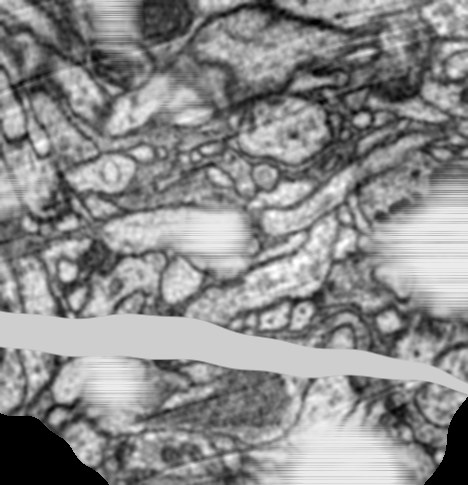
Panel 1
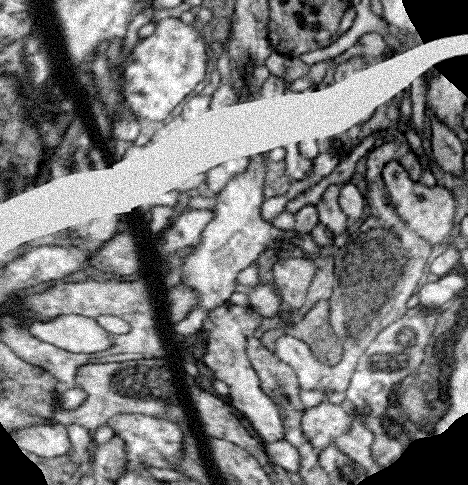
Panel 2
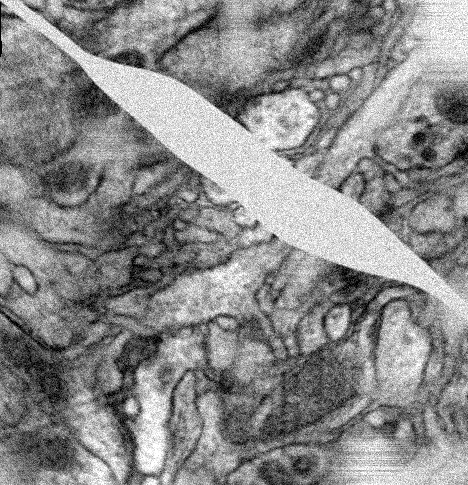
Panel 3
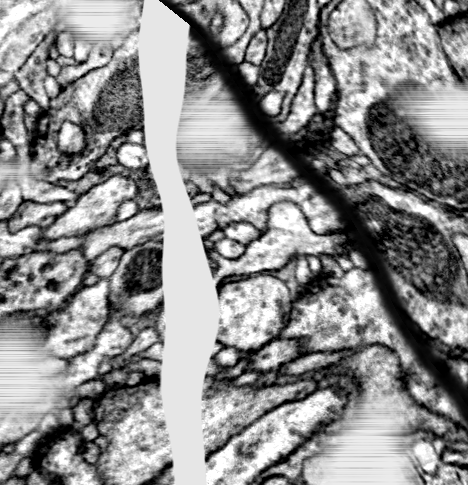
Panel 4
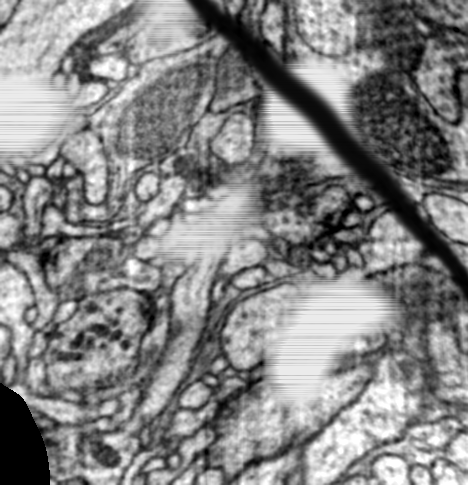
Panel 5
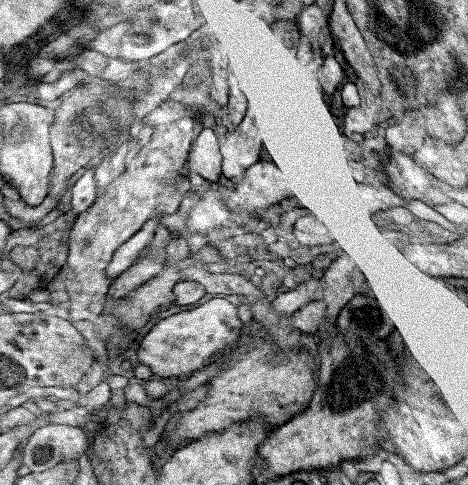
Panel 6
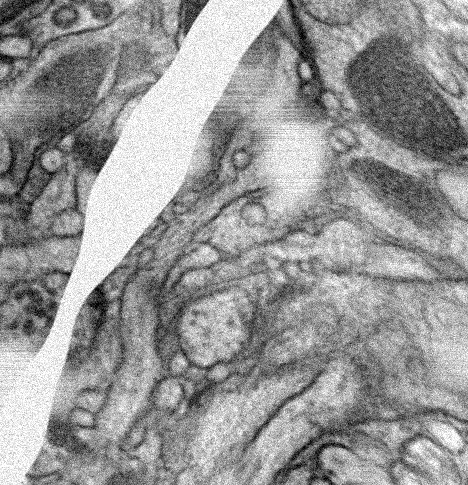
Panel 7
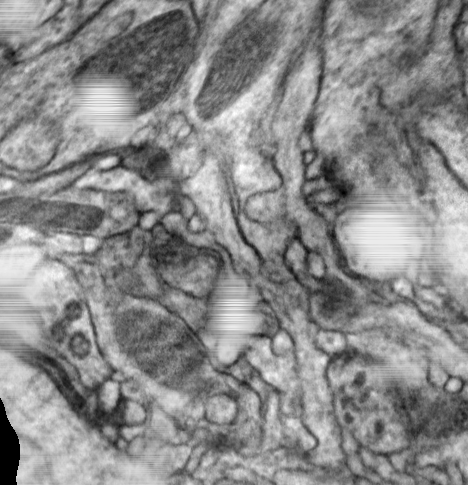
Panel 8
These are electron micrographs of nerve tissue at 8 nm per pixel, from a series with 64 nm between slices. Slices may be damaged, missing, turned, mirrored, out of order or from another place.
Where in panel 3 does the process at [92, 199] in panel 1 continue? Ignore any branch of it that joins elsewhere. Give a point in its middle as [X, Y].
[134, 302]

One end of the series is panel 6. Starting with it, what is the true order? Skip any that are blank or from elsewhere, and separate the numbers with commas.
6, 1, 3, 2, 5, 7, 8, 4

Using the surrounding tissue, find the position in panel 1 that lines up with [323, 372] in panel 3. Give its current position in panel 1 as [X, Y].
[260, 383]

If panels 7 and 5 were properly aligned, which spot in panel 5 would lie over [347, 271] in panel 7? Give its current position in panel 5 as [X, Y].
[389, 271]

